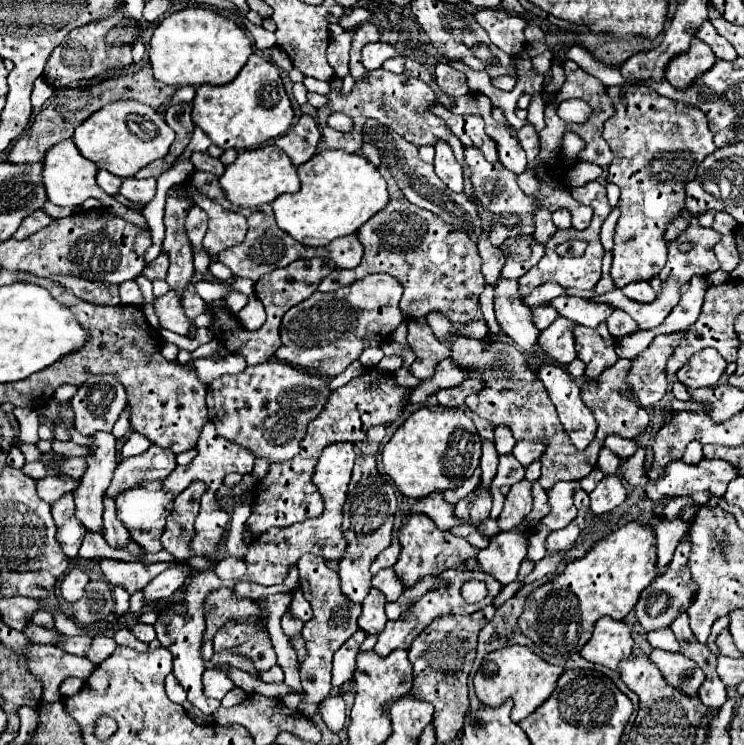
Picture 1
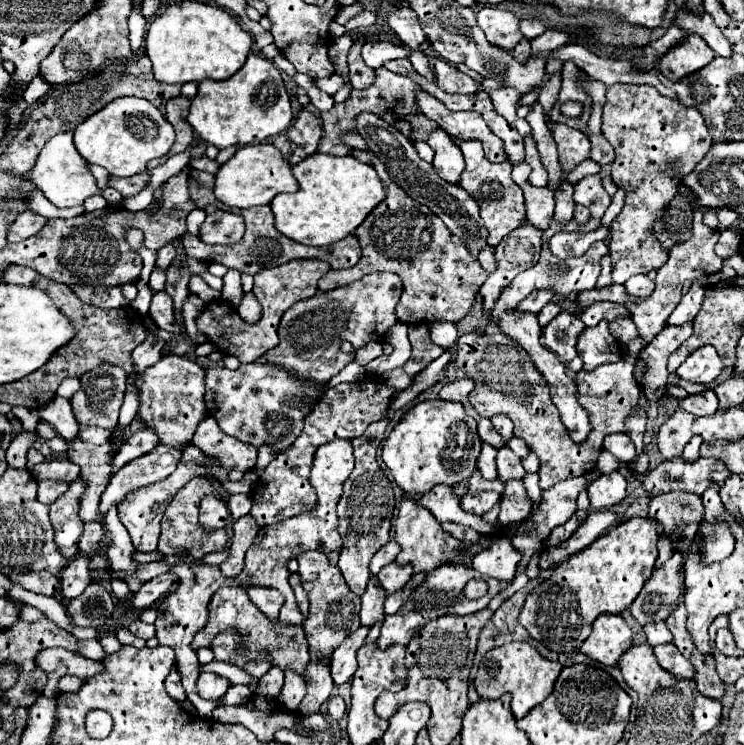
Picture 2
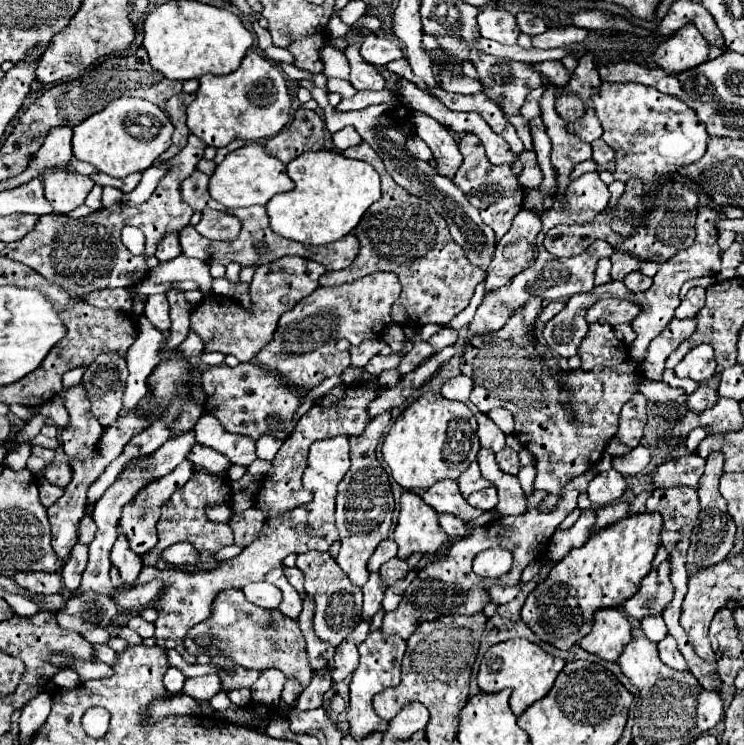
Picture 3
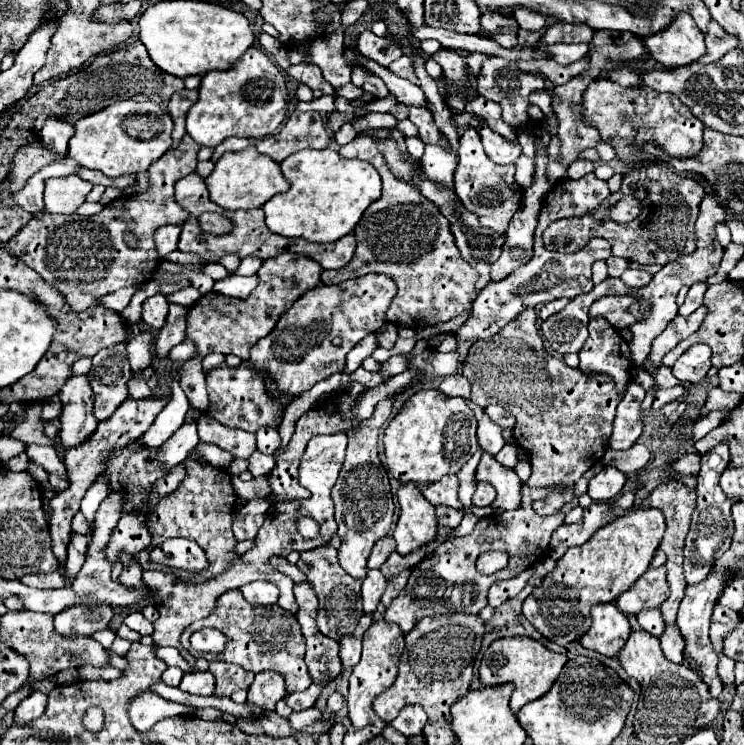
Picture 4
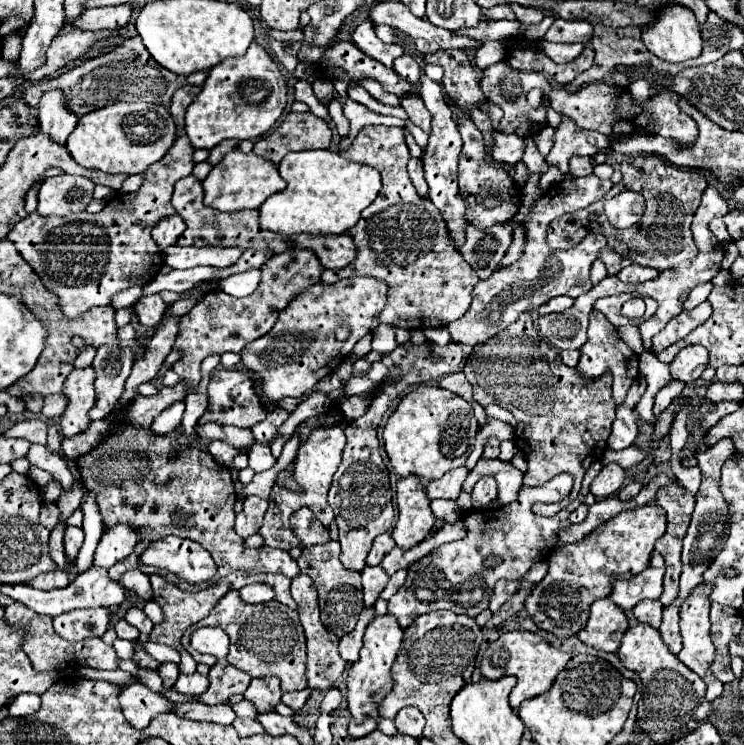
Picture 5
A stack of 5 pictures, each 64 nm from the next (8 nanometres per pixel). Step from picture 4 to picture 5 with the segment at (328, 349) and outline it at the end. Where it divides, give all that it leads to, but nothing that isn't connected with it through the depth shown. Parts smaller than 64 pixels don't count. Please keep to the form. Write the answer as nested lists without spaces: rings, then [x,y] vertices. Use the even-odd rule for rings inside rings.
[[[370,276],[344,278],[344,280],[340,280],[336,284],[330,284],[330,286],[320,282],[312,288],[308,288],[308,290],[304,290],[300,296],[296,296],[296,300],[292,300],[292,304],[288,304],[288,308],[284,308],[284,312],[280,312],[274,328],[266,336],[254,340],[252,344],[248,344],[248,348],[244,348],[242,364],[244,364],[244,368],[254,370],[262,376],[264,396],[270,402],[282,400],[286,396],[302,396],[316,382],[320,382],[322,378],[332,374],[342,364],[344,356],[352,352],[354,344],[378,326],[378,314],[382,312],[382,308],[386,304],[386,298],[388,298],[386,282],[382,282],[378,278],[370,278]],[[340,324],[348,324],[348,328],[350,328],[350,336],[344,342],[338,342],[334,338],[334,332]]]

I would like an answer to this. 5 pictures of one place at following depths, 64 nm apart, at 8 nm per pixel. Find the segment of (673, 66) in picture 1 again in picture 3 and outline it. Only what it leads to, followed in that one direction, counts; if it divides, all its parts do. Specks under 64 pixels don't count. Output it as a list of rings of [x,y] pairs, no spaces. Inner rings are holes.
[[[690,24],[674,32],[668,40],[658,42],[654,50],[654,62],[668,74],[680,74],[708,60],[710,48],[696,28]]]

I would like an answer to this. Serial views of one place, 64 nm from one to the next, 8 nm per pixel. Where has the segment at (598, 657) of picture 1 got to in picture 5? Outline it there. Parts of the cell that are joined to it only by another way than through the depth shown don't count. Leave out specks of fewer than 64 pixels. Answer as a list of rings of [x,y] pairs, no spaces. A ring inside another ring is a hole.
[[[610,598],[596,600],[590,608],[590,620],[578,638],[596,650],[616,652],[620,648],[622,636],[628,630],[628,618],[624,610],[616,608]]]

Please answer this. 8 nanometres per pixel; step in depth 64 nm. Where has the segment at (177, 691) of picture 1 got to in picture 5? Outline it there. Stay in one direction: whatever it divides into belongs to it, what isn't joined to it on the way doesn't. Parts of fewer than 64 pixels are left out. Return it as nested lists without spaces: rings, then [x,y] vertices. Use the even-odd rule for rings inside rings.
[[[162,664],[160,670],[158,670],[158,674],[160,674],[162,680],[166,682],[166,688],[170,688],[170,686],[176,684],[176,680],[178,680],[178,676],[180,676],[180,670],[178,670],[176,664]]]

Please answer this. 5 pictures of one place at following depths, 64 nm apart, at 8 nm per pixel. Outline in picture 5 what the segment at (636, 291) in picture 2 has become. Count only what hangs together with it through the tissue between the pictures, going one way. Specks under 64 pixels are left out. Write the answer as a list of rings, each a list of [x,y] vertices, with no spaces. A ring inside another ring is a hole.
[[[630,264],[628,268],[622,268],[618,278],[622,282],[632,282],[632,284],[638,284],[638,282],[648,282],[652,278],[658,276],[658,270],[652,270],[652,268],[644,268],[644,266],[638,266],[638,264]]]

